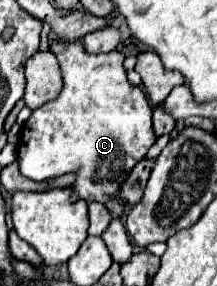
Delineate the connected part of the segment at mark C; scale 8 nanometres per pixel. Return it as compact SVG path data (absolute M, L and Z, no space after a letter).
M56 40L50 50L60 62L64 90L56 100L36 108L26 120L18 144L20 172L36 182L76 172L78 178L74 182L72 200L96 200L114 210L114 220L102 234L102 240L114 262L128 264L134 252L126 228L120 222L124 204L118 198L118 188L130 168L146 156L156 140L152 130L152 108L146 94L128 82L122 66L122 52L88 54L82 50L80 42L62 44Z

